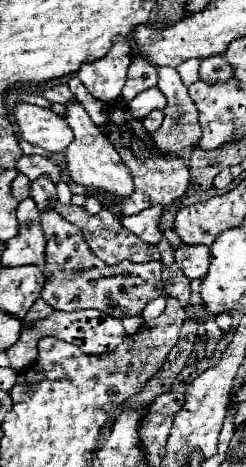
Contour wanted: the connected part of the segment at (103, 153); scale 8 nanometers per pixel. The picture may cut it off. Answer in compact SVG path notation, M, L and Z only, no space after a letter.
M73 101L73 103L65 105L65 107L67 107L65 119L67 119L69 127L75 133L73 143L65 151L67 169L69 169L71 179L75 183L79 183L79 185L85 185L85 187L91 187L91 189L97 189L97 191L105 191L105 193L119 195L119 197L129 197L133 193L133 189L135 189L133 177L131 177L127 165L121 161L115 147L111 145L111 141L107 139L107 135L103 135L97 129L97 125L91 121L91 117L87 115L87 111L83 109L81 103Z

